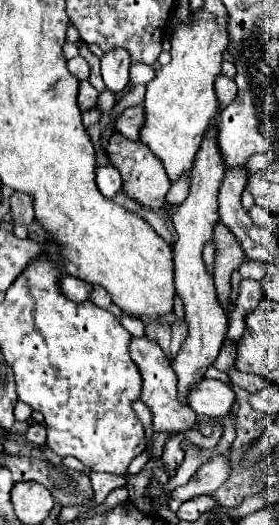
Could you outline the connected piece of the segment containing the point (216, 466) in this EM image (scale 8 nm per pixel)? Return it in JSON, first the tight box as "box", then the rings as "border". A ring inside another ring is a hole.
{"box":[169,456,229,502],"border":[[[217,456],[199,468],[201,478],[191,478],[185,486],[179,486],[171,492],[169,498],[179,498],[181,502],[191,500],[195,496],[211,496],[229,476],[229,462],[227,456]]]}

